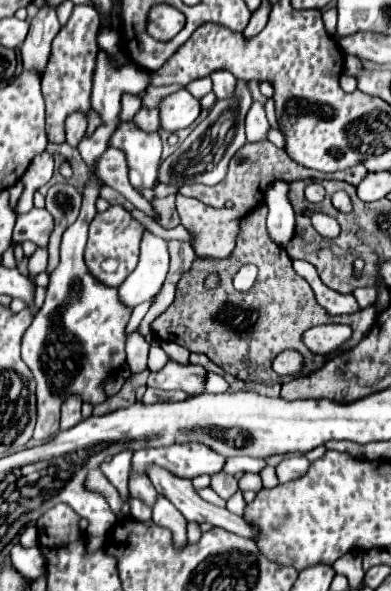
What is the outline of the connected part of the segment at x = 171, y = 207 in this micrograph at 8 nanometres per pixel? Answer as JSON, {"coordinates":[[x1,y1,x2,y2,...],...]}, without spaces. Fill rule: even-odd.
{"coordinates":[[170,194,166,198,156,198,152,202,156,212,160,214,160,226,164,226,164,228,174,228,180,222,180,216,178,216,174,202,176,202,176,194]]}

